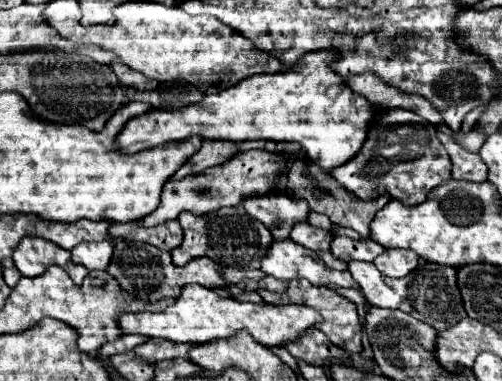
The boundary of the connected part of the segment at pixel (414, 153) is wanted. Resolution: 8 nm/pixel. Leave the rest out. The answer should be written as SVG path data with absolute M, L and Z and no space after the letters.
M387 110L375 124L371 124L369 138L361 152L353 160L335 168L331 176L345 186L345 190L363 200L387 192L393 200L401 200L405 206L417 206L425 202L433 188L451 178L451 162L433 124L407 110Z

